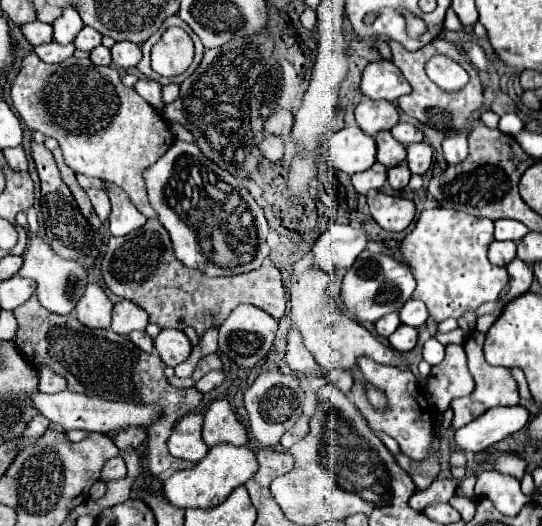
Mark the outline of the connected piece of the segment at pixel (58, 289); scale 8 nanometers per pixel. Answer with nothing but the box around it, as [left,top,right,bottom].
[19,234,87,316]

